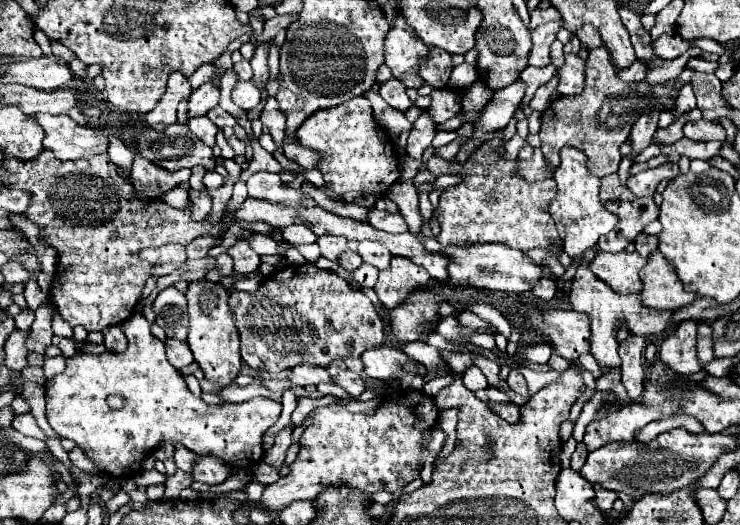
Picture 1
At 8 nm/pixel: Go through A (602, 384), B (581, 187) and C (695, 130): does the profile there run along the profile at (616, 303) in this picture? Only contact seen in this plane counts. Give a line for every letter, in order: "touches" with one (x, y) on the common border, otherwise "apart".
A: touches (610, 369)
B: touches (587, 250)
C: apart

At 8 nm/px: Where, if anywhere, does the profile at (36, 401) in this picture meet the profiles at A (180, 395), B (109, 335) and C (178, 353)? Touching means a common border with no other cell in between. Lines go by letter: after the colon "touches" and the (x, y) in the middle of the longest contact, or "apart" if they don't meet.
A: touches (45, 414)
B: apart
C: apart

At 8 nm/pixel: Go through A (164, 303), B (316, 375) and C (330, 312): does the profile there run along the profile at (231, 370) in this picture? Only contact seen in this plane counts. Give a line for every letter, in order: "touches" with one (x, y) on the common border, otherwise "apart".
A: touches (186, 310)
B: apart
C: touches (235, 327)

